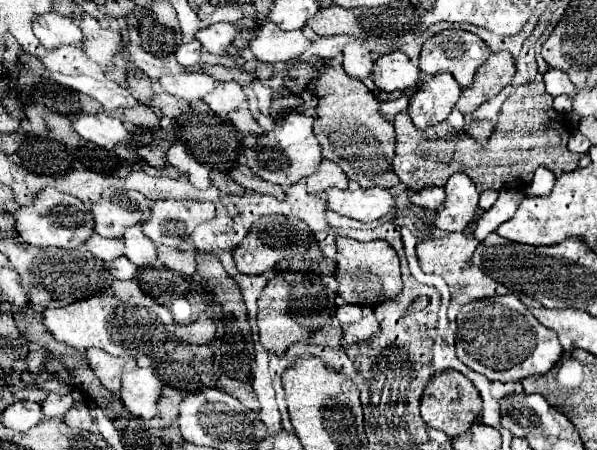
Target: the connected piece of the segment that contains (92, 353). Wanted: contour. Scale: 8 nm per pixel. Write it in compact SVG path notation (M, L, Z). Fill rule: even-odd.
M88 348L86 350L86 360L88 360L90 368L94 370L94 374L98 376L98 380L102 382L102 386L106 390L110 390L112 394L116 394L116 390L120 390L122 372L128 366L132 366L132 358L110 356L108 352L104 352L100 348Z

